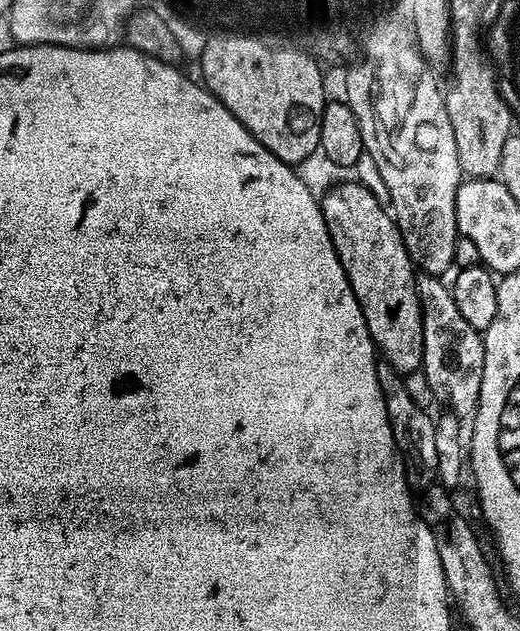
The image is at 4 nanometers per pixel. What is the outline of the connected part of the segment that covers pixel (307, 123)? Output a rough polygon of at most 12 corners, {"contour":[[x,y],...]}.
{"contour":[[212,35],[208,92],[282,163],[320,147],[315,56]]}

